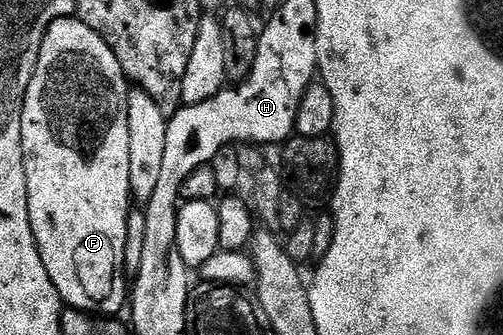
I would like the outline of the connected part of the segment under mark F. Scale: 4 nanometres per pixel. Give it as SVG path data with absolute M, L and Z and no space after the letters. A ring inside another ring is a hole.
M65 16L62 20L51 22L47 34L41 43L39 58L35 66L35 74L27 86L25 105L21 115L21 145L25 159L27 174L27 206L31 214L31 230L37 243L39 254L43 258L43 266L47 266L47 274L51 274L51 282L55 282L55 290L61 295L62 301L70 308L78 308L81 312L104 314L110 318L118 315L117 311L127 304L127 288L121 285L121 272L127 246L127 224L131 211L131 142L127 138L126 99L131 91L125 78L125 71L119 66L109 43L91 30L79 18Z

